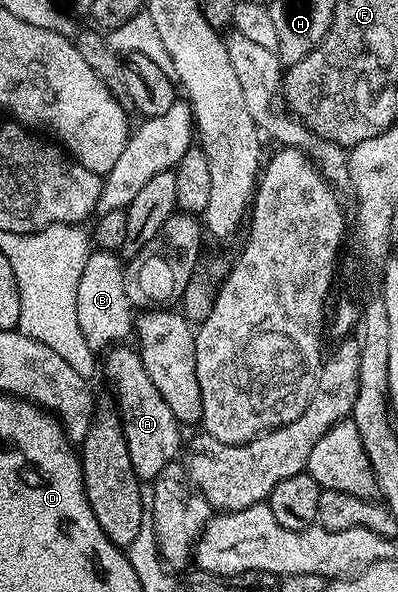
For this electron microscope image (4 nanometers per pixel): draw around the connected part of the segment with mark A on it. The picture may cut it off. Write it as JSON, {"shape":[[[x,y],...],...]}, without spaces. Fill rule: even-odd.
{"shape":[[[112,346],[106,349],[101,360],[101,372],[107,375],[107,380],[115,391],[113,404],[123,423],[125,442],[129,446],[129,462],[133,462],[133,470],[139,475],[140,481],[150,482],[157,478],[157,474],[161,474],[161,470],[165,470],[165,466],[173,463],[178,452],[180,455],[181,425],[177,418],[173,418],[173,410],[169,410],[165,398],[161,398],[161,393],[157,391],[157,386],[153,386],[149,374],[145,374],[145,366],[138,351],[134,347],[127,347]]]}

